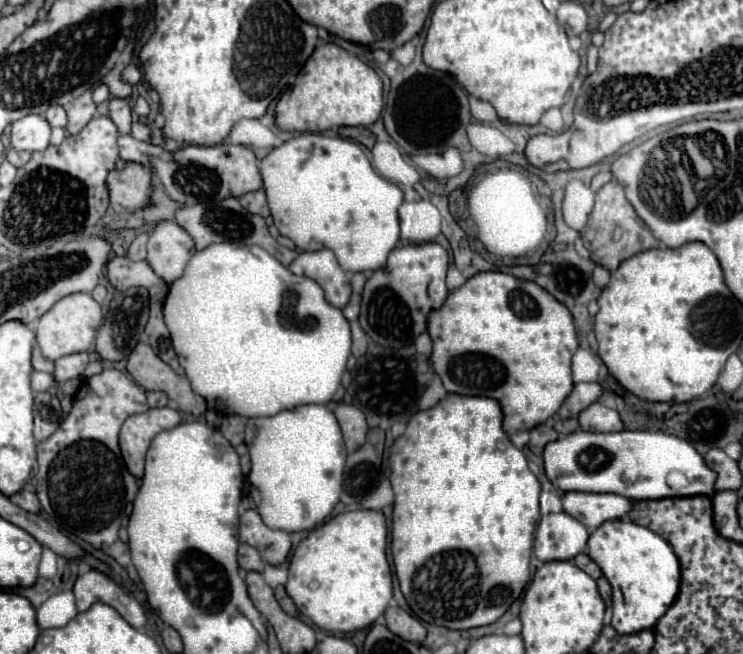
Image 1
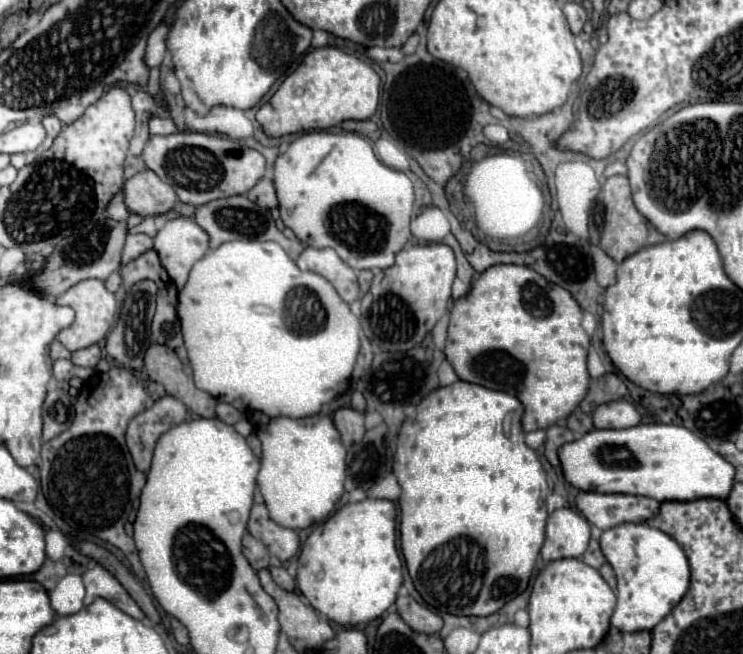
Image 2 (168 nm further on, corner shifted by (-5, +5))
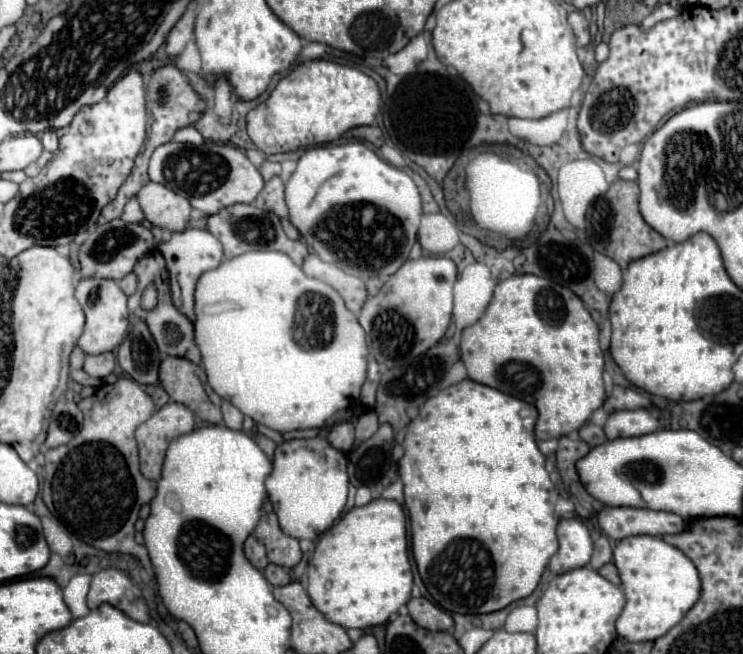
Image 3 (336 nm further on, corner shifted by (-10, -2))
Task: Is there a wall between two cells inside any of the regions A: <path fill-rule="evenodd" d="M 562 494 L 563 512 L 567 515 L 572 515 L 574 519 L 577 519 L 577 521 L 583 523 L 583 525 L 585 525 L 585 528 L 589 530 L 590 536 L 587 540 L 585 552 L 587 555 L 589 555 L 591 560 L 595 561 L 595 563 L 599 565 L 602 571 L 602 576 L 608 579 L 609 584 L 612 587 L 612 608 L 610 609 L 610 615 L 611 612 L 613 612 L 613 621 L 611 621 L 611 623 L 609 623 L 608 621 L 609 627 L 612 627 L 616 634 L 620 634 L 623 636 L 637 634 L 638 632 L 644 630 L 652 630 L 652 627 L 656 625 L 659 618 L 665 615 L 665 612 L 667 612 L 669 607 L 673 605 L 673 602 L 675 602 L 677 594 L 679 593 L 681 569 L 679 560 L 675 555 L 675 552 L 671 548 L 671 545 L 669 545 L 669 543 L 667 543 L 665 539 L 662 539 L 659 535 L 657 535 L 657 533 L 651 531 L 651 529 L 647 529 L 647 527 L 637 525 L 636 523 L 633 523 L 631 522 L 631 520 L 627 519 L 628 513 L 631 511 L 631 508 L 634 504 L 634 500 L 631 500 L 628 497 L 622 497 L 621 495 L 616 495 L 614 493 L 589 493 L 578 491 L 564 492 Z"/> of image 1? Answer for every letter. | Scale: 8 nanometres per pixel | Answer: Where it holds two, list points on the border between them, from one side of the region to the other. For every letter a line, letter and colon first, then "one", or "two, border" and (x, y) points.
A: two, border (626, 518), (605, 520), (590, 532)

